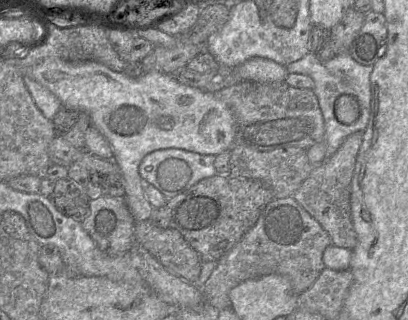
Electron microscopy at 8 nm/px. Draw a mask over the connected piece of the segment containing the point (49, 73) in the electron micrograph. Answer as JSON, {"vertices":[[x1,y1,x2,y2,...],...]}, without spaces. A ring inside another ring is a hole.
{"vertices":[[46,58,40,63,37,63,31,68,23,71,23,79,24,75,30,76,35,81,51,91,60,100,62,106,79,112,86,112,92,119,97,129,107,138,113,150,113,160,120,169,120,178,122,179,122,184,125,188,125,196,123,199,136,222,150,220,155,210,155,208,150,204,145,195,143,188,144,179,142,179,139,173,139,165,147,154,156,150,176,148,202,155,217,156,224,151,230,150,230,148,235,144,236,122,231,109,223,101,218,99,214,93,204,92,198,88,184,85,180,83,172,74,151,71,144,72,144,74,138,78,131,78,127,76,124,72,116,72,96,61,64,61,59,58]]}

